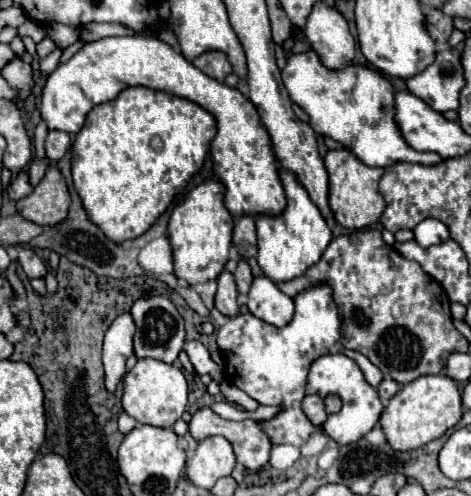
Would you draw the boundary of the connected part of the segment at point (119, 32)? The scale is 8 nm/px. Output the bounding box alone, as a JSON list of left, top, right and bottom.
[80,24,136,42]

